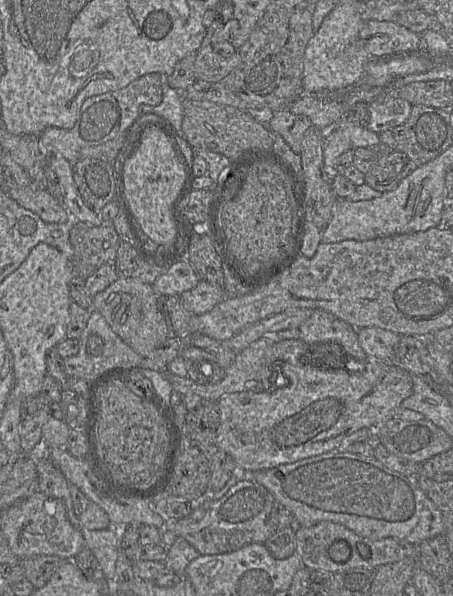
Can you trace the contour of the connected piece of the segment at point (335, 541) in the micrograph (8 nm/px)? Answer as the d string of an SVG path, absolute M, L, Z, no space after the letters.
M321 521L309 527L300 526L295 532L295 553L309 571L325 571L331 574L354 568L375 570L379 566L394 563L407 557L417 557L417 545L405 540L387 537L370 540L360 537L350 529L331 521Z

